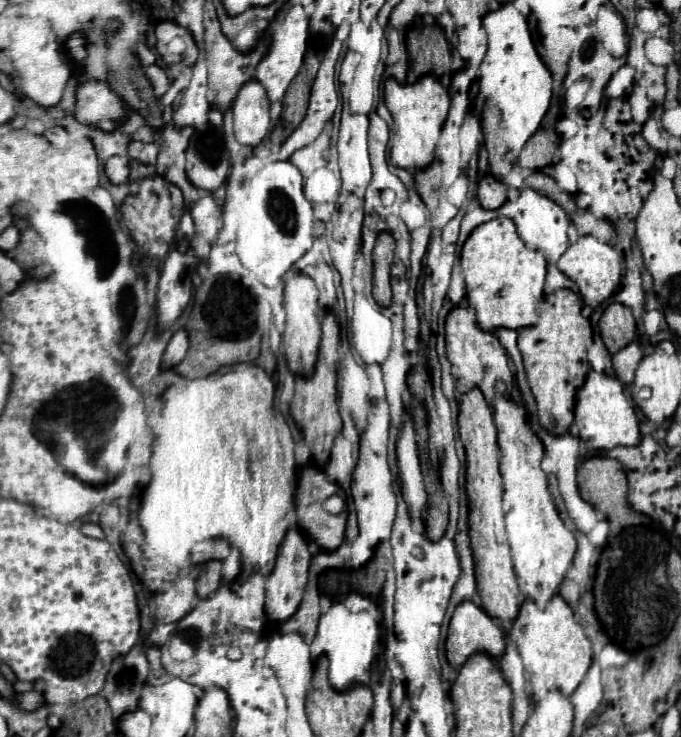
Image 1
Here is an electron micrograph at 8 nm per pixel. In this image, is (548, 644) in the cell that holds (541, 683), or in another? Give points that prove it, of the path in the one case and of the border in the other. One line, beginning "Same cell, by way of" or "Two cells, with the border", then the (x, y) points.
Same cell, by way of (532, 648)

